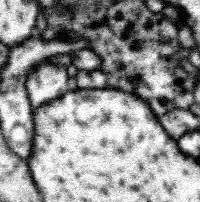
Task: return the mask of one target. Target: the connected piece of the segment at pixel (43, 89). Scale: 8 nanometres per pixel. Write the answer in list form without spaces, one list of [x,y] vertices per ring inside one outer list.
[[[43,61],[28,73],[26,80],[27,94],[31,106],[35,109],[59,99],[69,90],[67,67]]]

